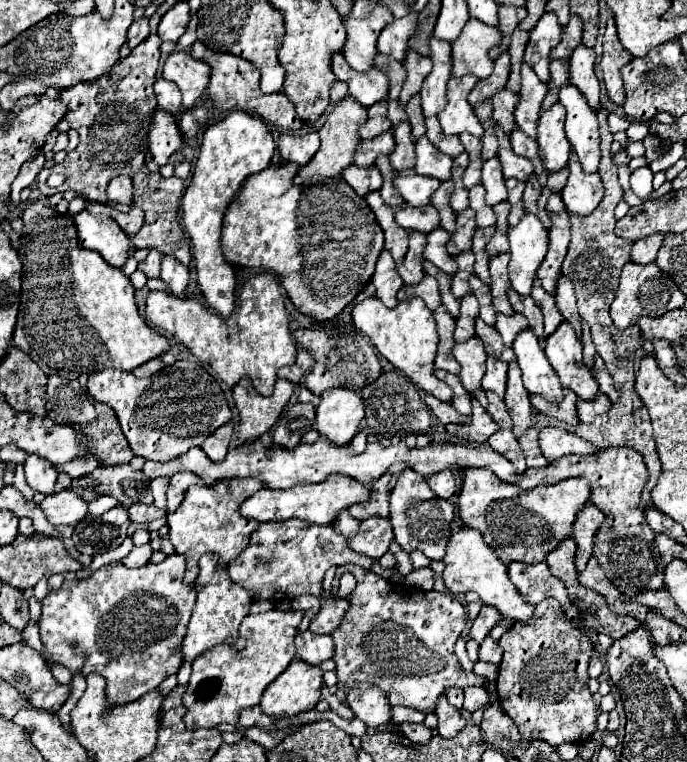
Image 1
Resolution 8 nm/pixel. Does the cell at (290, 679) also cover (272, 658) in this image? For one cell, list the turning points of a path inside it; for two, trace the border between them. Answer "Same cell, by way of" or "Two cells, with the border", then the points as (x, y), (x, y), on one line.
Two cells, with the border (259, 704), (266, 687), (280, 673), (283, 673), (295, 658)

